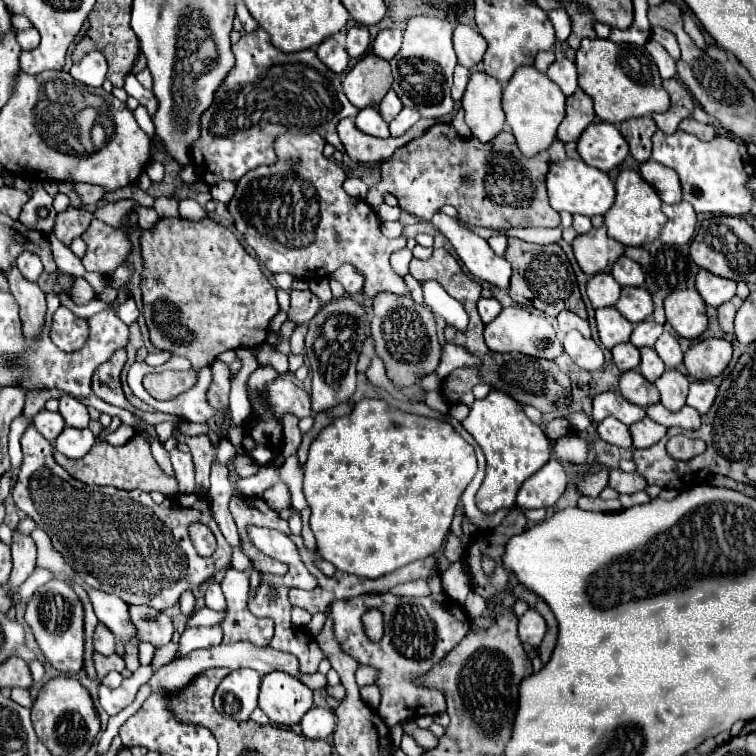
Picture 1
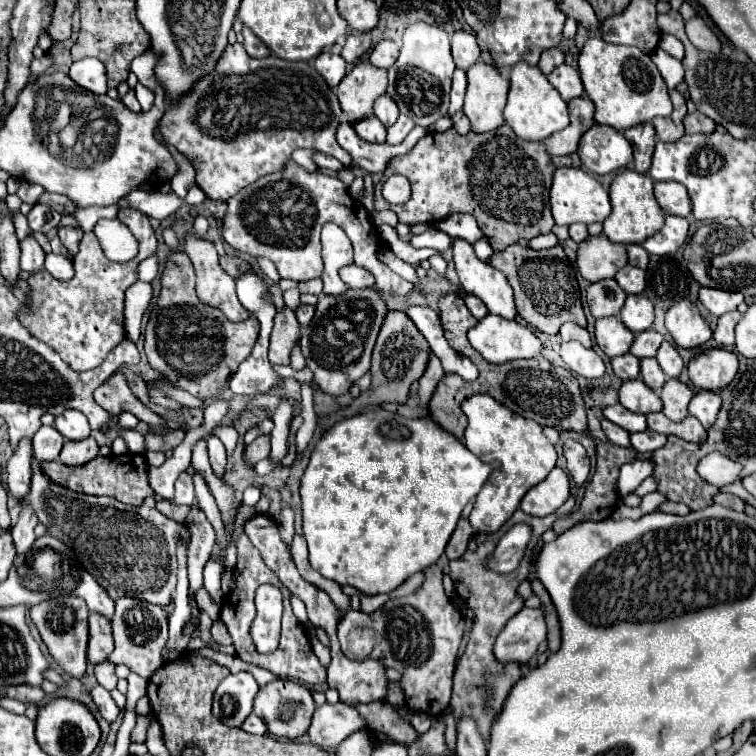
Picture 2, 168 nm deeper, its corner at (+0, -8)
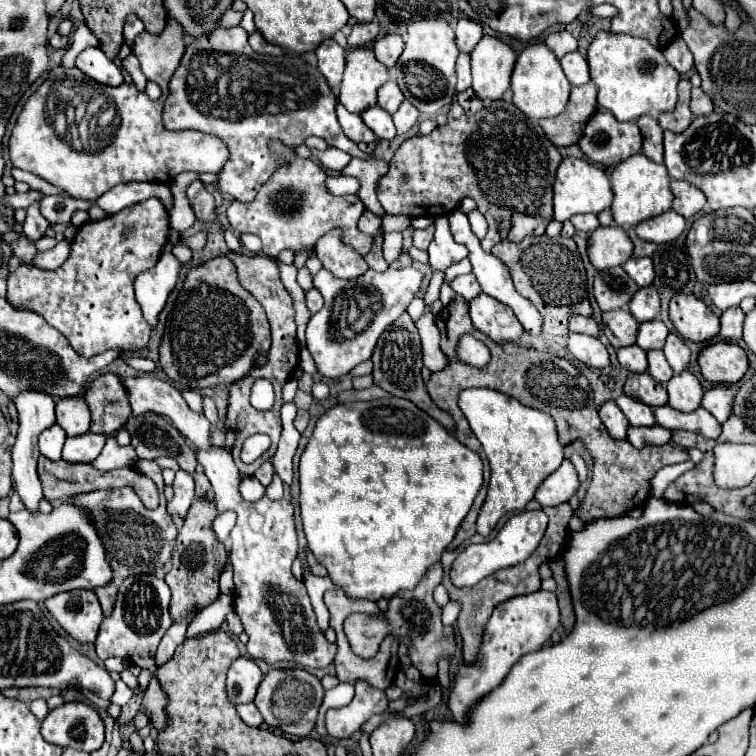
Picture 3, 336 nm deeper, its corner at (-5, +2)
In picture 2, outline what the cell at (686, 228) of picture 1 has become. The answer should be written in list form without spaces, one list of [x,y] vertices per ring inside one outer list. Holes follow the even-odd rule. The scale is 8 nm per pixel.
[[[666,216],[664,228],[652,238],[648,238],[642,246],[646,248],[648,254],[666,256],[678,252],[684,246],[686,238],[688,238],[688,220],[680,216]]]

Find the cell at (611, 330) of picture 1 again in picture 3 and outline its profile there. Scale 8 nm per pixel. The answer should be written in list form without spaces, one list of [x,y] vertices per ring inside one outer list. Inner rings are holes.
[[[611,310],[603,314],[603,332],[615,348],[635,344],[637,328],[637,320],[627,310]]]

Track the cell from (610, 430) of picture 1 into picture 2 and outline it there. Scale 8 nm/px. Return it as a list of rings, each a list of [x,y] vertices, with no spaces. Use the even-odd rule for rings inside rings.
[[[602,420],[602,430],[604,434],[608,436],[608,440],[616,446],[622,446],[622,448],[628,448],[630,446],[630,434],[626,430],[622,430],[620,426],[614,426],[610,420]]]

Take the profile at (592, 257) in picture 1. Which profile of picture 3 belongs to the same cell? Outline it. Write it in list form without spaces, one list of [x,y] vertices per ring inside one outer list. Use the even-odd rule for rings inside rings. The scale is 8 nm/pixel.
[[[599,226],[589,236],[589,260],[597,270],[607,270],[625,264],[633,254],[633,244],[623,228]]]

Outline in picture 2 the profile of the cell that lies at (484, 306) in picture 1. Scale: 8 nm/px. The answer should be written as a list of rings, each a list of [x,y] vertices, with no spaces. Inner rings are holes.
[[[466,296],[464,298],[464,302],[466,302],[466,306],[468,306],[468,310],[472,312],[472,316],[474,318],[478,318],[478,320],[482,320],[486,314],[488,314],[488,310],[486,310],[486,304],[484,302],[480,302],[476,296]]]

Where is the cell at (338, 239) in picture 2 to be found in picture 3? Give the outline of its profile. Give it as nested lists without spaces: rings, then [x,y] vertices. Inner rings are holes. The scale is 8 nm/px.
[[[331,230],[329,234],[321,236],[315,242],[315,256],[321,260],[323,268],[327,268],[333,276],[343,278],[343,280],[353,280],[367,272],[365,268],[365,258],[351,250],[349,246],[341,244],[341,232]]]

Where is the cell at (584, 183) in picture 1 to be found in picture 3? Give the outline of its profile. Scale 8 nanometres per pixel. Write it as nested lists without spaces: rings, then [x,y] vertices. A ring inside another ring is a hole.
[[[565,158],[559,164],[553,184],[553,218],[557,222],[565,222],[575,214],[589,214],[589,212],[599,214],[611,208],[611,202],[613,202],[613,190],[609,178],[601,168],[579,158]]]

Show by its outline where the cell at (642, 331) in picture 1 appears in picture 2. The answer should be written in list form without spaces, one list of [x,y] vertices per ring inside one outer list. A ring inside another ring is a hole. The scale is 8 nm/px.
[[[644,330],[644,332],[636,334],[636,340],[634,340],[630,352],[636,358],[646,358],[646,356],[650,358],[650,356],[656,356],[656,350],[660,344],[662,344],[662,336],[656,330]]]

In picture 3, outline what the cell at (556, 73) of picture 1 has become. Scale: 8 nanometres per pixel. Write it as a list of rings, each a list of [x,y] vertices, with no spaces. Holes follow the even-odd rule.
[[[569,52],[561,58],[561,66],[563,66],[563,72],[567,76],[567,80],[573,84],[573,86],[581,86],[581,84],[587,84],[591,78],[589,78],[589,66],[587,66],[587,60],[579,54],[579,52]]]

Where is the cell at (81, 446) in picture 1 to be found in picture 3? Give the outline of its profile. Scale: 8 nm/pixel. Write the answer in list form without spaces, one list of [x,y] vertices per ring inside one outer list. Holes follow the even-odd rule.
[[[81,434],[77,438],[67,438],[63,446],[63,460],[65,462],[83,462],[89,464],[93,462],[105,446],[105,436],[103,434]]]

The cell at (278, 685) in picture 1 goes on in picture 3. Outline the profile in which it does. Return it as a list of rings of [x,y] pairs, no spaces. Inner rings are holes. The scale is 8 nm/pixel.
[[[273,668],[261,680],[253,702],[269,728],[277,728],[289,736],[305,738],[315,728],[315,718],[323,702],[323,692],[325,690],[321,686],[321,680],[303,668]]]

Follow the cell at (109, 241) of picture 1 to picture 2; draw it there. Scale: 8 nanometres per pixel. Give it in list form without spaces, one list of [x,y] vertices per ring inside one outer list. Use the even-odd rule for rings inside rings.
[[[122,208],[118,212],[118,218],[130,228],[140,244],[136,258],[132,258],[130,262],[110,262],[98,246],[94,232],[86,232],[80,242],[80,250],[74,256],[76,276],[70,282],[62,282],[46,270],[32,274],[28,278],[28,284],[32,288],[28,304],[30,310],[22,310],[22,314],[18,314],[20,322],[30,330],[30,334],[54,348],[60,358],[76,372],[92,370],[102,364],[102,358],[106,358],[106,354],[122,338],[126,338],[124,292],[136,282],[138,264],[156,252],[154,230],[142,212],[134,208]]]

